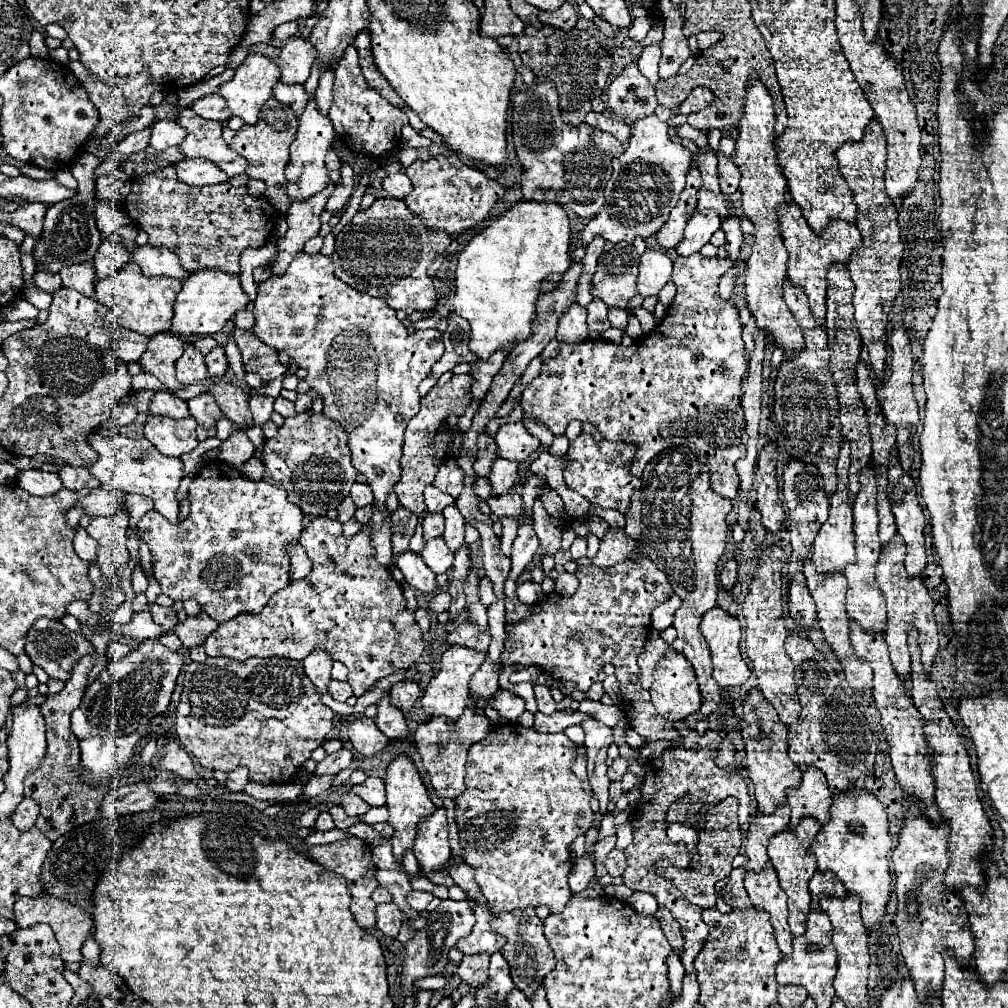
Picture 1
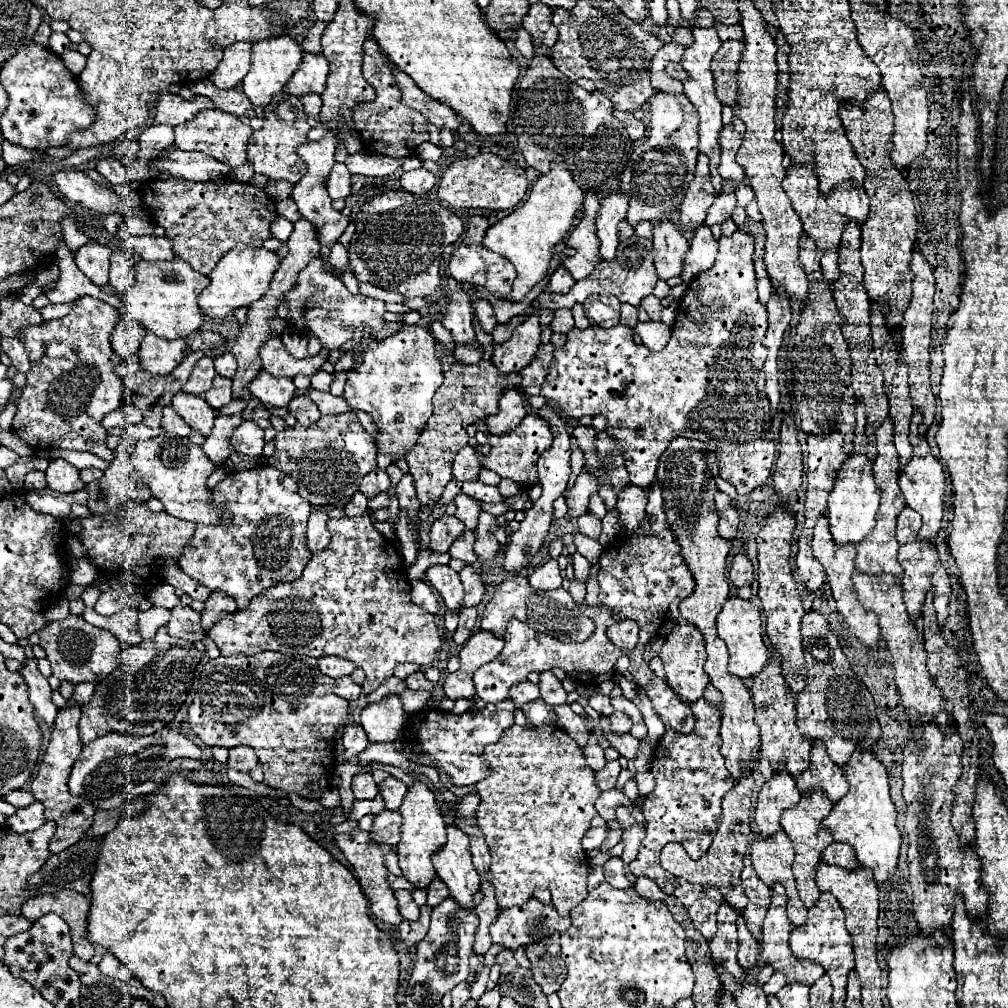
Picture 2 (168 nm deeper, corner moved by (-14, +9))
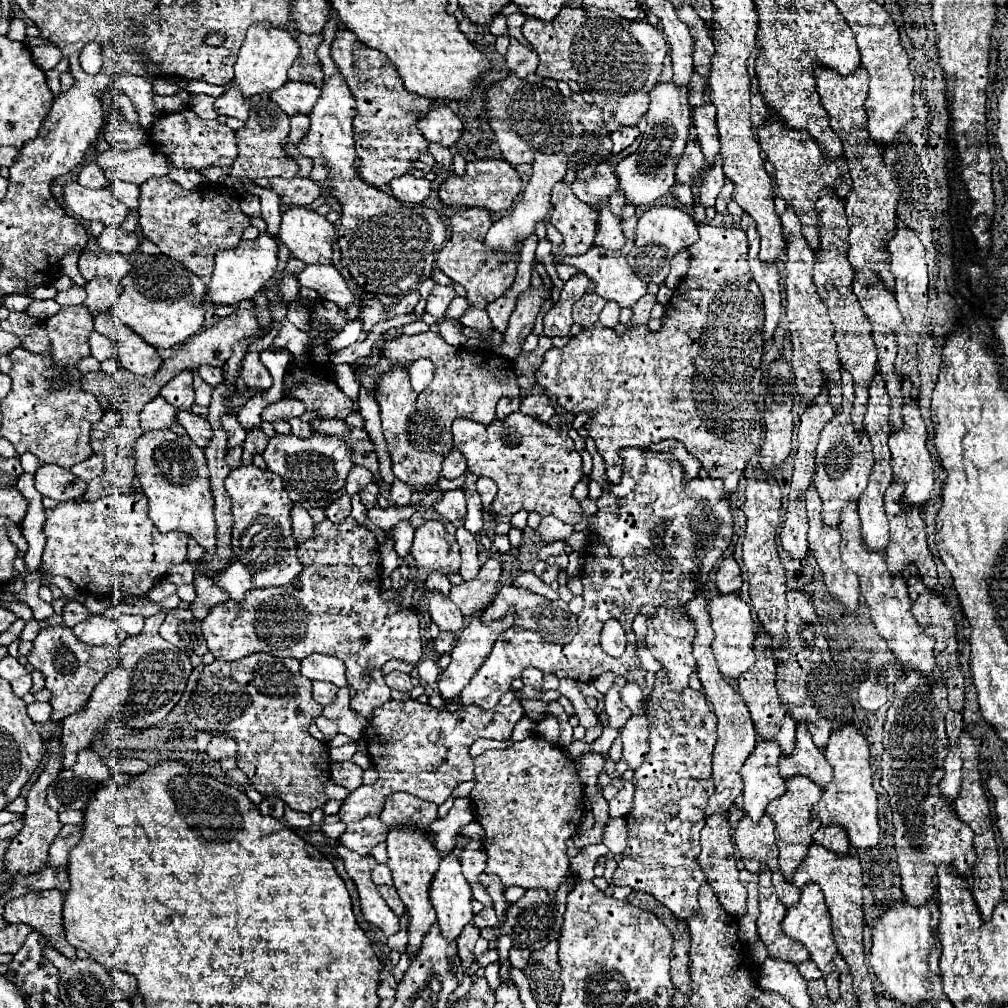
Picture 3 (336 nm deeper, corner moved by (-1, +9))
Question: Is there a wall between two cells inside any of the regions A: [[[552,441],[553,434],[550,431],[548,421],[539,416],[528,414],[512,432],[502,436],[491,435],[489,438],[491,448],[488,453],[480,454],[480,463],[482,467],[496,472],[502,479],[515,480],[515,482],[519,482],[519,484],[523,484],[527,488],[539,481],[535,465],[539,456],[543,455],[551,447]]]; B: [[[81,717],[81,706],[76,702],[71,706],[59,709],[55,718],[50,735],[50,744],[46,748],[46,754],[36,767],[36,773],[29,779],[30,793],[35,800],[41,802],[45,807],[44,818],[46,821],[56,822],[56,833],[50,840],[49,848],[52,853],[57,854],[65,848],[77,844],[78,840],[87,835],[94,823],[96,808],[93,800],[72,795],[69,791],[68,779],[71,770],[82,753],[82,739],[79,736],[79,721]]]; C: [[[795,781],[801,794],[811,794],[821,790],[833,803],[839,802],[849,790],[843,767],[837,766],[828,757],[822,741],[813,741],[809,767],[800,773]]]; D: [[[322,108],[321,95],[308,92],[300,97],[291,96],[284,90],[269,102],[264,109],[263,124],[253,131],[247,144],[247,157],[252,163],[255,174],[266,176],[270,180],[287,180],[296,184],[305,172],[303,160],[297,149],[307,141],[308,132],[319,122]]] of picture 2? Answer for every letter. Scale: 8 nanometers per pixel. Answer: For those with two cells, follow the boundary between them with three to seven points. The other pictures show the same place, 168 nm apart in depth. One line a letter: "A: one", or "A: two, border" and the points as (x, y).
A: one
B: one
C: one
D: two, border (299, 97), (303, 106), (305, 120), (311, 127)

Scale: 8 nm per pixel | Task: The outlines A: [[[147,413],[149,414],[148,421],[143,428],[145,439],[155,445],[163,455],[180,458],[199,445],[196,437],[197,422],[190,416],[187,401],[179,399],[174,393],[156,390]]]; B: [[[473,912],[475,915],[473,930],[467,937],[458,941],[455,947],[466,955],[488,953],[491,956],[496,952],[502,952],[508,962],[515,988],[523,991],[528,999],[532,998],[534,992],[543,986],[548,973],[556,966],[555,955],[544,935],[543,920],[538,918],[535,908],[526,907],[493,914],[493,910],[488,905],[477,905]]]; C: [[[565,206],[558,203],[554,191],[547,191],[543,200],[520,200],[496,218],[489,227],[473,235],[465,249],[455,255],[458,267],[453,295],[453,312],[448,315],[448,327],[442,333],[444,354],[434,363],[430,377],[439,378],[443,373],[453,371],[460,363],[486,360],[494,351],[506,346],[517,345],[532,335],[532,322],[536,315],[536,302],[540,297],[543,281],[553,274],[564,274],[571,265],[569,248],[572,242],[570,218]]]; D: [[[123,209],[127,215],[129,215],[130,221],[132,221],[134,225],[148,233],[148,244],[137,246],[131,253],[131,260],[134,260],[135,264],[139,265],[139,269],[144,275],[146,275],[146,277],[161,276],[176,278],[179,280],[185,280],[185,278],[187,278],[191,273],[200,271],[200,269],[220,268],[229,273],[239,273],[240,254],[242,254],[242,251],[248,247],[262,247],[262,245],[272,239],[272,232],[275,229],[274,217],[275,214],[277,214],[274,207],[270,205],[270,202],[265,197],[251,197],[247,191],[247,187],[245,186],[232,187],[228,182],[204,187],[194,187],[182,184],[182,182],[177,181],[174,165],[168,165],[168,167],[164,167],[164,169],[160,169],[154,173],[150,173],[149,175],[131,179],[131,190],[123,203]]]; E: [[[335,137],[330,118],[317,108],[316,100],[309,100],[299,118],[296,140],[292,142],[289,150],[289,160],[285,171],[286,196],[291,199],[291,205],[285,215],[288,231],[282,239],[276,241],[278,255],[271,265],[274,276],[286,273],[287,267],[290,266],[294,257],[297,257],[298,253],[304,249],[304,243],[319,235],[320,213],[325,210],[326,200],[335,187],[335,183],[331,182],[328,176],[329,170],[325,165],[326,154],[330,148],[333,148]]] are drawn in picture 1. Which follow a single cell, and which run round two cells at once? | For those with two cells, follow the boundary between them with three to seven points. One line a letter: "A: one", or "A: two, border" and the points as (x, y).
A: two, border (149, 415), (169, 416), (175, 419), (189, 416)
B: two, border (494, 914), (490, 925), (506, 940), (501, 946), (501, 951)
C: two, border (453, 312), (461, 316), (468, 324), (467, 346), (476, 358)
D: two, border (148, 244), (167, 246), (178, 257), (179, 263), (190, 273)
E: two, border (330, 181), (324, 189), (308, 199), (293, 200), (291, 202)

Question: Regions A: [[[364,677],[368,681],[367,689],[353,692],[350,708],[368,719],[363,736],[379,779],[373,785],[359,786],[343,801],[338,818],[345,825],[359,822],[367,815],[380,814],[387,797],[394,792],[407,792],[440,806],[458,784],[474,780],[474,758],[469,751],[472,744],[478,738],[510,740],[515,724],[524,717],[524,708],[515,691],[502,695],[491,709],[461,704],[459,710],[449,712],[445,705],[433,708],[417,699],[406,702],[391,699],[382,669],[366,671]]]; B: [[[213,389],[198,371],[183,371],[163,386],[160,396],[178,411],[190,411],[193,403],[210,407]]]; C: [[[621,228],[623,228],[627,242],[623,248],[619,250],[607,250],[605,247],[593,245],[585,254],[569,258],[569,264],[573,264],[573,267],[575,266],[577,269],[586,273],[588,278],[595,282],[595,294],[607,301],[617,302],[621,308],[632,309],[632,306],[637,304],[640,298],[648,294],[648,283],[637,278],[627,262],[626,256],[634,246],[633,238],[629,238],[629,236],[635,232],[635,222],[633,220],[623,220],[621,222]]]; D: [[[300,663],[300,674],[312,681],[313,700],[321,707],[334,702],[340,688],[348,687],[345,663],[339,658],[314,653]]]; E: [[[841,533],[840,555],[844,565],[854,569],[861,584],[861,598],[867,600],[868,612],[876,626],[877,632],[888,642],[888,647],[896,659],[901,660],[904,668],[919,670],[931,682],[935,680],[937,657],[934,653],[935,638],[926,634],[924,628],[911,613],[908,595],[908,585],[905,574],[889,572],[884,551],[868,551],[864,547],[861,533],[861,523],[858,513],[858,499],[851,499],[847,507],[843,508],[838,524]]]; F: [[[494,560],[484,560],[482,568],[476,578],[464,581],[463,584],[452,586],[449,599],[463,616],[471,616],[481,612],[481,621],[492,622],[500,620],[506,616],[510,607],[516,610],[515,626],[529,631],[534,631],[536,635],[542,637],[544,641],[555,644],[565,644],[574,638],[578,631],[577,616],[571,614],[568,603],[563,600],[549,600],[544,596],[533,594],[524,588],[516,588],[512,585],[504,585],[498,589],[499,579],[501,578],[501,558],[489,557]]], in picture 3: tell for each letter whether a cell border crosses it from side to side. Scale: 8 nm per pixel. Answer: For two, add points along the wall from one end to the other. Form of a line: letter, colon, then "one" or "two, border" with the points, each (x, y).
A: two, border (391, 699), (378, 705), (371, 712), (369, 719)
B: two, border (194, 371), (191, 384), (194, 402)
C: one
D: two, border (312, 681), (327, 681), (334, 683), (339, 688)
E: one
F: two, border (498, 589), (490, 604), (482, 613)

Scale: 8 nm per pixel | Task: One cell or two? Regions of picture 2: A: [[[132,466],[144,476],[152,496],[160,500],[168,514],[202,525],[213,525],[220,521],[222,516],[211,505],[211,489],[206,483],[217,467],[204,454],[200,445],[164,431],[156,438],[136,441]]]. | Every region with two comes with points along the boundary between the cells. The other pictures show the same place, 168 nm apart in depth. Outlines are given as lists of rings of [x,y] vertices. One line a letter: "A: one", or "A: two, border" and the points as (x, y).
A: one

